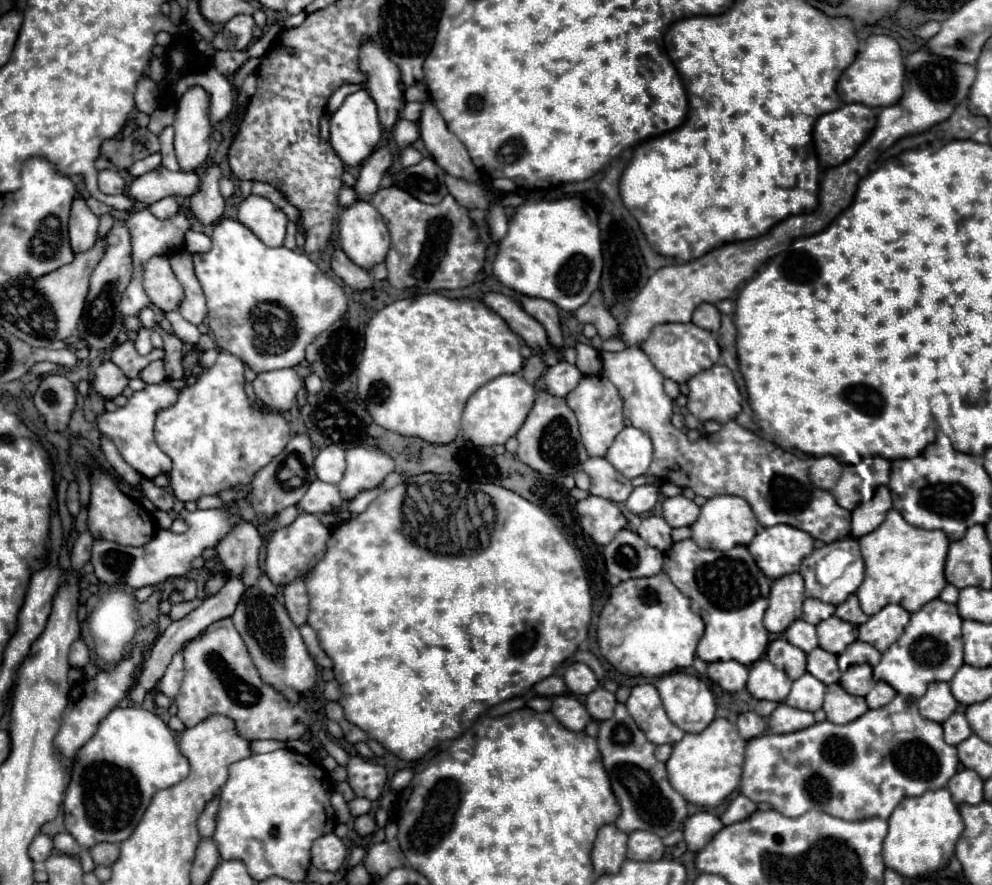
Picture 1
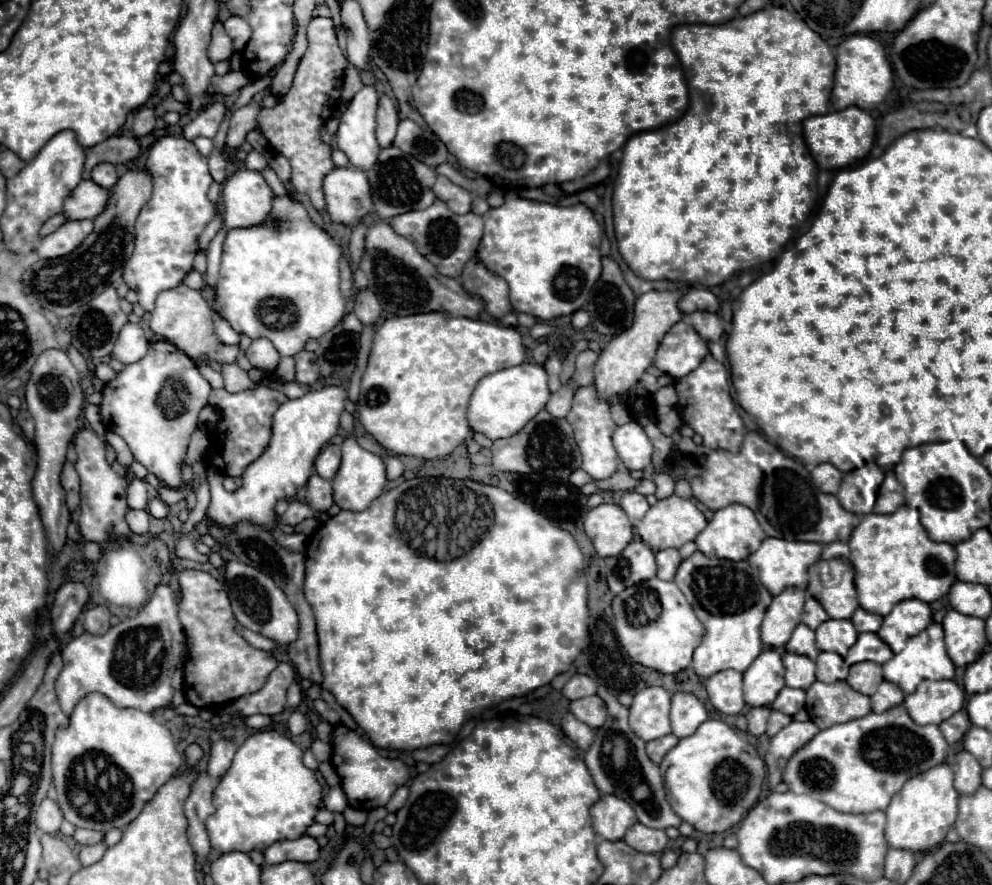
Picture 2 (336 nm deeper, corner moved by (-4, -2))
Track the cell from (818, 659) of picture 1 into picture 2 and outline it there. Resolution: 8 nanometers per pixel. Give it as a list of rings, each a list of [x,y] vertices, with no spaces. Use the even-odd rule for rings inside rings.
[[[820,652],[816,658],[816,678],[822,682],[838,682],[846,680],[848,666],[844,664],[840,654],[834,652]]]

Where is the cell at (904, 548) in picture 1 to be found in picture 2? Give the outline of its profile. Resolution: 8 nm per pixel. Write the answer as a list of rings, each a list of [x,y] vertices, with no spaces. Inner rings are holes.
[[[900,506],[894,514],[866,514],[850,536],[850,558],[858,602],[866,612],[886,616],[900,600],[918,598],[936,602],[954,584],[956,550],[952,544],[934,542],[924,532],[916,508]]]

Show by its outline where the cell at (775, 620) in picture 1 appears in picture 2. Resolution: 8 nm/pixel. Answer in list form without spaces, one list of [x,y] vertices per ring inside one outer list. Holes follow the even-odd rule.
[[[786,588],[782,594],[772,598],[768,612],[762,622],[762,642],[772,648],[782,648],[794,628],[800,624],[802,610],[804,610],[806,590],[800,588]]]

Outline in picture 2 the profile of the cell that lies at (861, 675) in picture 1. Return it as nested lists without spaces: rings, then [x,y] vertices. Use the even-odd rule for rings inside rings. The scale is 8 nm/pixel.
[[[860,662],[860,664],[854,664],[850,666],[850,674],[846,678],[846,682],[866,694],[866,696],[872,696],[872,692],[876,692],[878,684],[882,682],[882,666],[880,664],[872,664],[872,662]]]

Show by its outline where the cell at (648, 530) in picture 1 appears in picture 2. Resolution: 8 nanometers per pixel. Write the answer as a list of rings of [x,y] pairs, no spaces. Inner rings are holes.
[[[666,548],[656,552],[656,564],[658,564],[658,578],[662,580],[674,580],[674,574],[680,566],[682,558],[678,554],[678,550],[674,548]]]

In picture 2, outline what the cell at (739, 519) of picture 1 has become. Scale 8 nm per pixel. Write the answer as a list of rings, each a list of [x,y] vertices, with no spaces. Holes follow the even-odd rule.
[[[730,504],[728,508],[714,512],[714,518],[708,522],[706,530],[698,534],[696,546],[704,556],[716,556],[716,558],[740,562],[740,560],[746,560],[752,552],[756,552],[756,548],[760,548],[764,538],[766,534],[760,528],[756,516],[752,516],[752,510],[744,508],[742,504]]]

